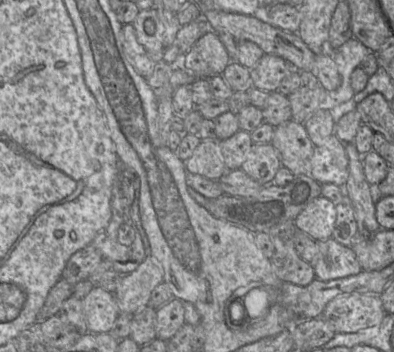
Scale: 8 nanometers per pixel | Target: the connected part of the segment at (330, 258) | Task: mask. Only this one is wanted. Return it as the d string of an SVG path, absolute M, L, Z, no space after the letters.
M332 238L318 241L318 257L313 267L316 279L323 281L356 275L363 270L353 249Z

